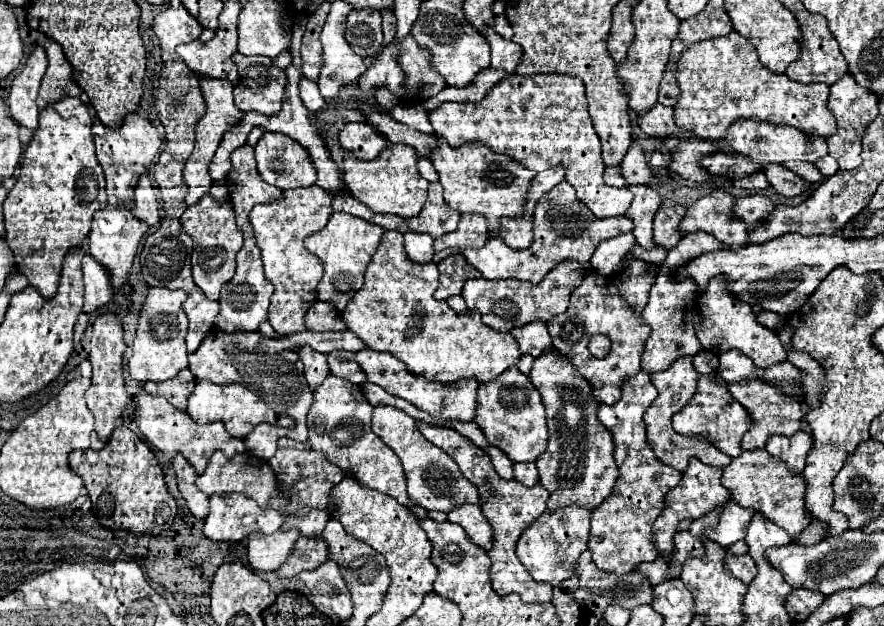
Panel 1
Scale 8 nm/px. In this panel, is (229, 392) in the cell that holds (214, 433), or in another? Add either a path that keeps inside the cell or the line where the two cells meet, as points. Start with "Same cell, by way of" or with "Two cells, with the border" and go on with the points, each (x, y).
Two cells, with the border (186, 410), (188, 415), (198, 425), (222, 422), (225, 425), (226, 431), (232, 437), (244, 440)

